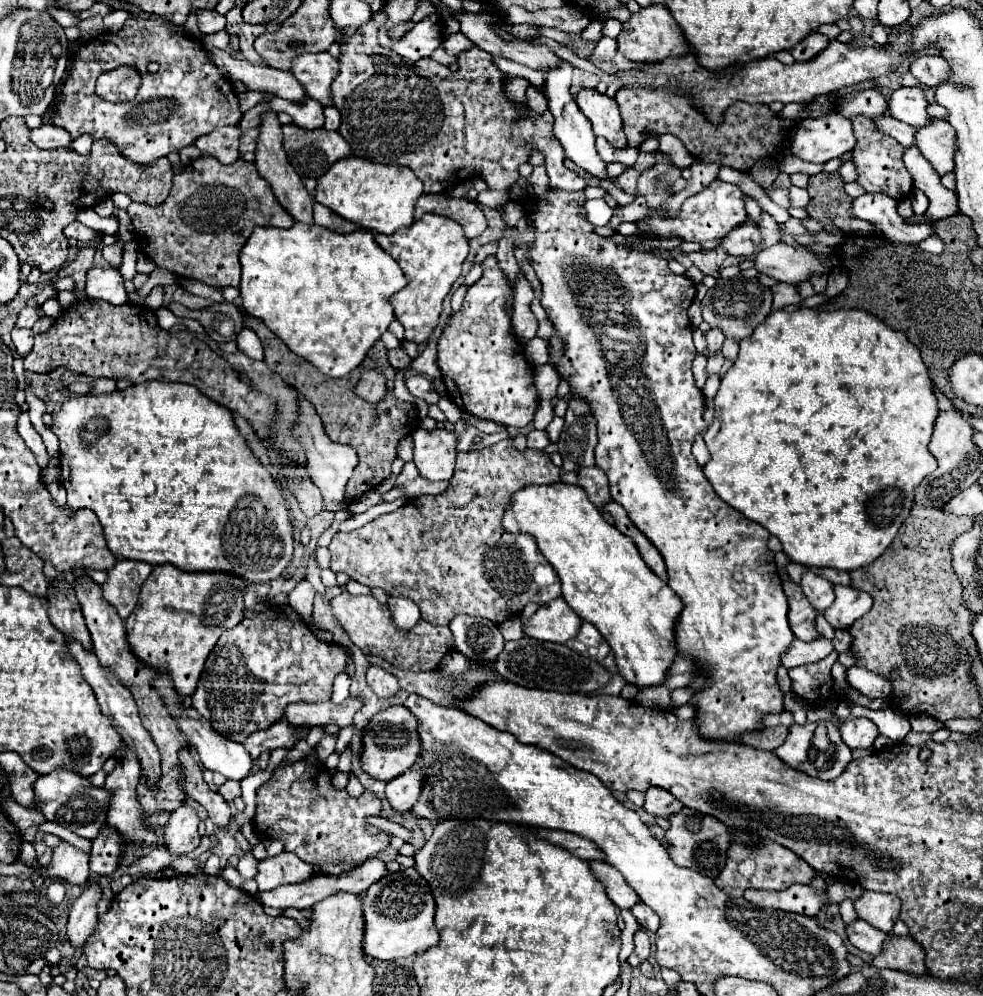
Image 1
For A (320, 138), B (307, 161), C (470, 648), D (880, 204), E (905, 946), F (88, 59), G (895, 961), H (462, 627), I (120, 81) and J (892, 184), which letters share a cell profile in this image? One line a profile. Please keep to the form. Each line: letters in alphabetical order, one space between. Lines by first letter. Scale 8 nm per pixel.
A B
C H
D
E G
F
I
J

